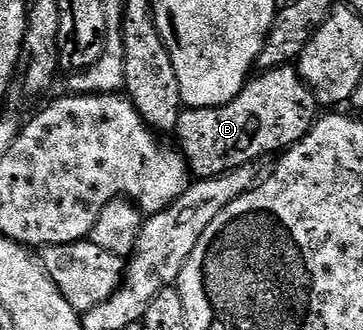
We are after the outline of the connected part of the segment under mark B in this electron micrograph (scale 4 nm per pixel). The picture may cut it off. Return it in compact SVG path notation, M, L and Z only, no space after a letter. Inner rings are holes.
M280 65L277 69L265 69L257 72L255 76L244 84L242 91L236 96L236 98L234 98L234 100L232 100L232 102L230 102L229 105L206 107L205 109L181 108L180 118L178 119L178 123L174 130L174 137L177 137L177 139L180 140L180 142L178 142L178 148L180 152L184 154L184 160L188 162L188 168L193 178L203 179L205 177L217 177L226 171L237 169L239 165L259 162L259 157L264 157L267 153L273 153L273 155L276 155L285 149L289 149L291 145L296 145L308 132L311 131L312 126L316 124L318 120L318 112L316 113L316 109L318 110L316 97L310 91L310 87L307 83L301 79L299 68L293 67L292 65Z

